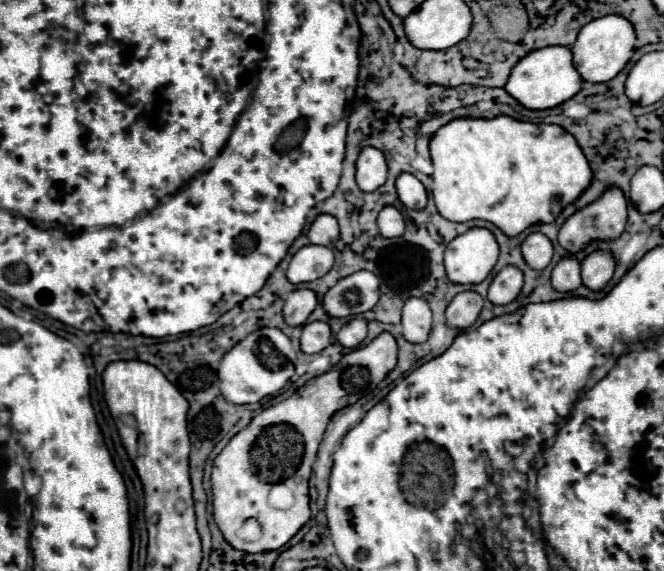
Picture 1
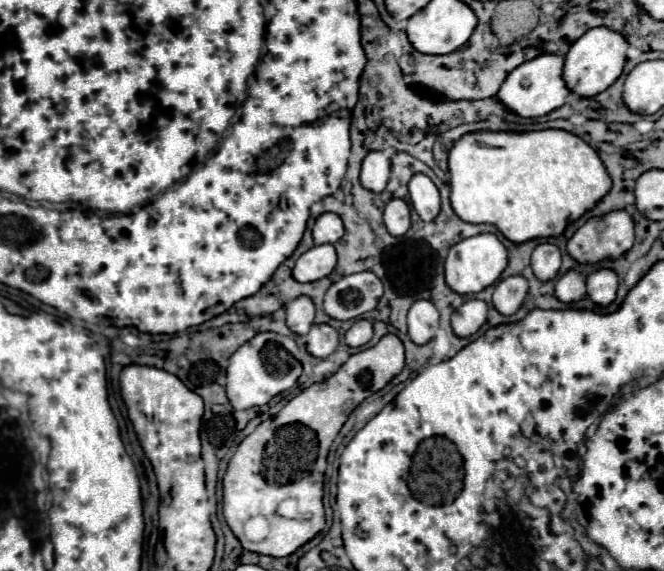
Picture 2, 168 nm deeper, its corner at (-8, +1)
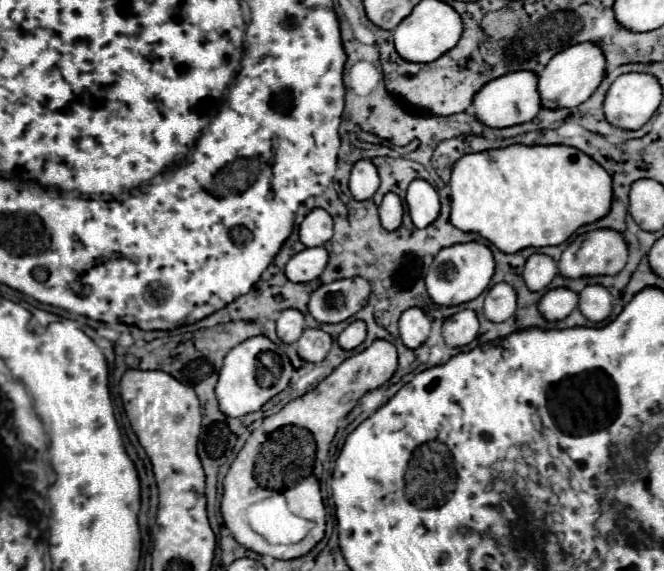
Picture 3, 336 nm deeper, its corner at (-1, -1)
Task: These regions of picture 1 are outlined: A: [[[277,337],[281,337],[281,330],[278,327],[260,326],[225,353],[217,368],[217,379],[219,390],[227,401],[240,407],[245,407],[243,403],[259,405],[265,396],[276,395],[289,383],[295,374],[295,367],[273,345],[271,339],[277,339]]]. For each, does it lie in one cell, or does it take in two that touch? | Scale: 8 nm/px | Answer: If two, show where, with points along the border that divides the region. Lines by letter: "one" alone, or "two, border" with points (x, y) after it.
A: one

